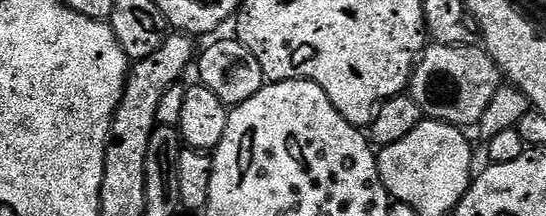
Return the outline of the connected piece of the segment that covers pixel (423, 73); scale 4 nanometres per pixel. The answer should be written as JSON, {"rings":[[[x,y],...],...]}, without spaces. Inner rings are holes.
{"rings":[[[426,45],[418,63],[409,77],[407,93],[419,104],[422,115],[435,122],[446,122],[462,128],[476,127],[487,104],[503,84],[501,69],[488,50],[480,45],[438,46]]]}

